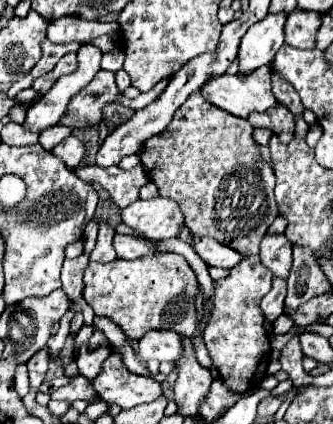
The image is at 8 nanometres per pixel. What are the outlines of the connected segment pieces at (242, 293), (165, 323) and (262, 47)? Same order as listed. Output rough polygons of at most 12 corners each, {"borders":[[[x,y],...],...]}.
{"borders":[[[245,257],[215,281],[203,339],[221,381],[265,379],[271,345],[259,301],[271,271]],[[175,253],[89,263],[83,297],[127,337],[191,337],[201,285]],[[287,13],[249,27],[239,47],[239,73],[271,65],[283,45]]]}

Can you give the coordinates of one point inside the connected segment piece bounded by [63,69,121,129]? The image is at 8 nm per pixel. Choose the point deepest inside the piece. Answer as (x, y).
(85, 108)

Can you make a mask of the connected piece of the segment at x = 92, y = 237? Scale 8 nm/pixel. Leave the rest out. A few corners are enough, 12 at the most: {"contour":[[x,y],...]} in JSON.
{"contour":[[94,217],[83,234],[84,254],[93,251],[99,225]]}

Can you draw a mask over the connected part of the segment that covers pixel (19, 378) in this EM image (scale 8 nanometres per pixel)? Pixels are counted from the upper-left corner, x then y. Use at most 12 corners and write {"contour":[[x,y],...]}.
{"contour":[[18,365],[14,389],[21,397],[29,392],[27,365]]}

